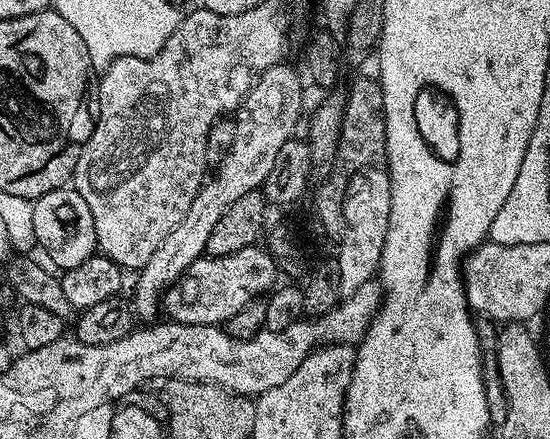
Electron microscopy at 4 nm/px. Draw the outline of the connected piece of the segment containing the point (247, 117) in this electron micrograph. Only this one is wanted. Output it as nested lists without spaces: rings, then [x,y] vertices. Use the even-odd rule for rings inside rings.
[[[286,63],[272,65],[260,74],[256,83],[235,111],[232,143],[215,179],[201,186],[187,215],[170,231],[163,242],[152,252],[144,267],[136,274],[137,286],[133,289],[131,305],[138,318],[153,313],[161,305],[165,290],[185,273],[187,267],[204,256],[208,236],[214,231],[213,222],[219,220],[231,203],[248,191],[262,188],[271,171],[279,150],[292,140],[298,121],[302,120],[301,93],[304,80]]]

